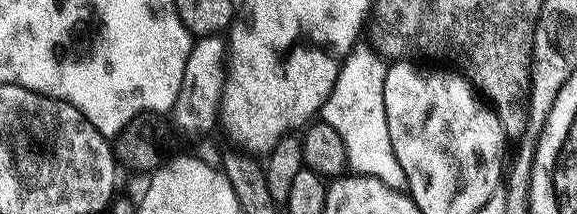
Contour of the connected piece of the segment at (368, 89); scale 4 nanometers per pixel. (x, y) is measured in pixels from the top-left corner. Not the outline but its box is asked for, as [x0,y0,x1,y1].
[321,50,405,189]

